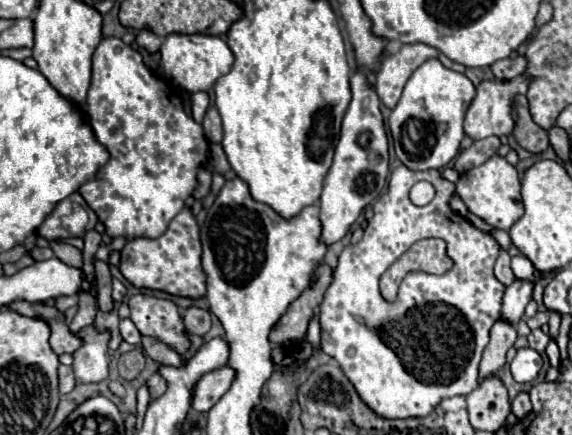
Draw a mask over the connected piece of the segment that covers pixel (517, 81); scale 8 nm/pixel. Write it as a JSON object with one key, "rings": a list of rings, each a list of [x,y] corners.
{"rings":[[[518,75],[510,81],[482,81],[476,87],[476,97],[472,101],[472,105],[466,111],[466,119],[464,119],[464,133],[468,137],[472,137],[474,141],[478,139],[486,139],[490,135],[502,137],[502,135],[510,135],[512,133],[512,115],[510,115],[510,107],[512,107],[512,95],[518,93],[526,93],[528,85],[532,83],[532,77],[528,75]]]}

